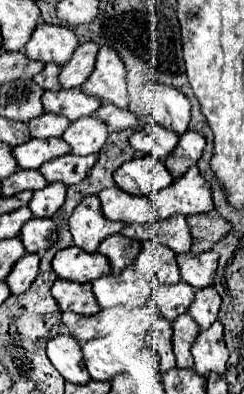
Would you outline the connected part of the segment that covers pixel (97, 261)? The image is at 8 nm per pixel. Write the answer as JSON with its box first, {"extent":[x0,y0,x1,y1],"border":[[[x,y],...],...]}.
{"extent":[52,246,110,282],"border":[[[70,246],[60,250],[54,260],[52,268],[58,274],[58,278],[72,280],[72,282],[94,282],[96,278],[102,278],[104,274],[110,274],[110,262],[100,252],[88,254],[78,246]]]}

